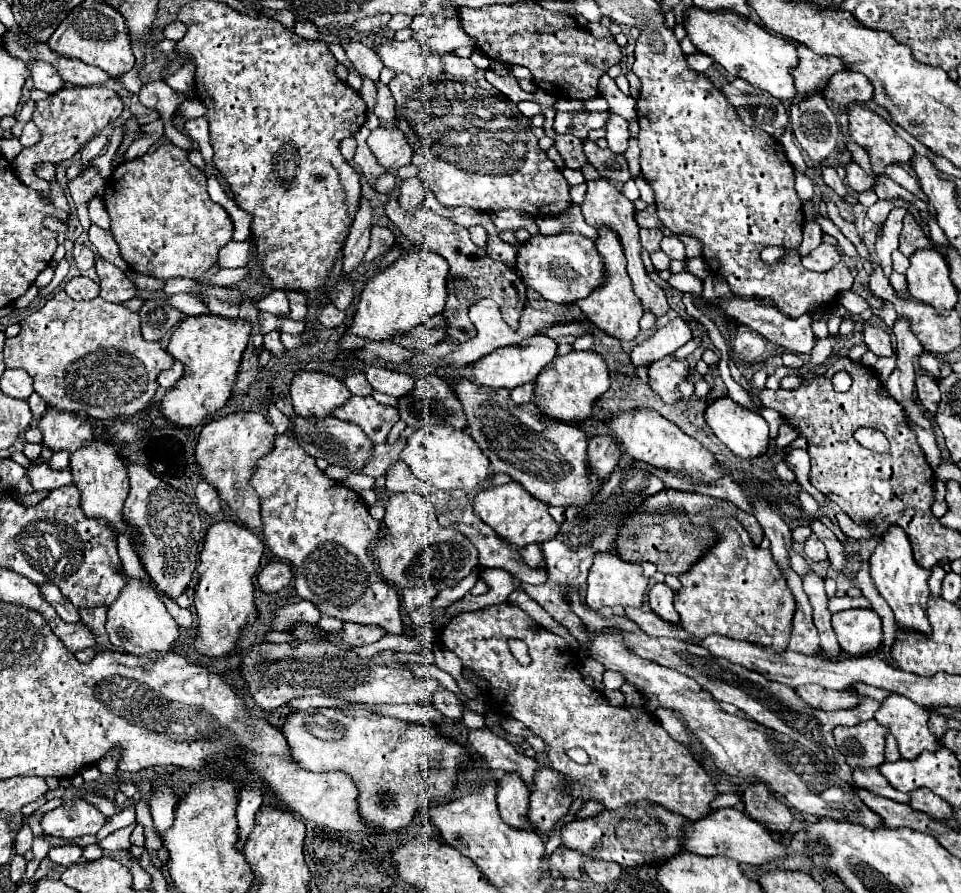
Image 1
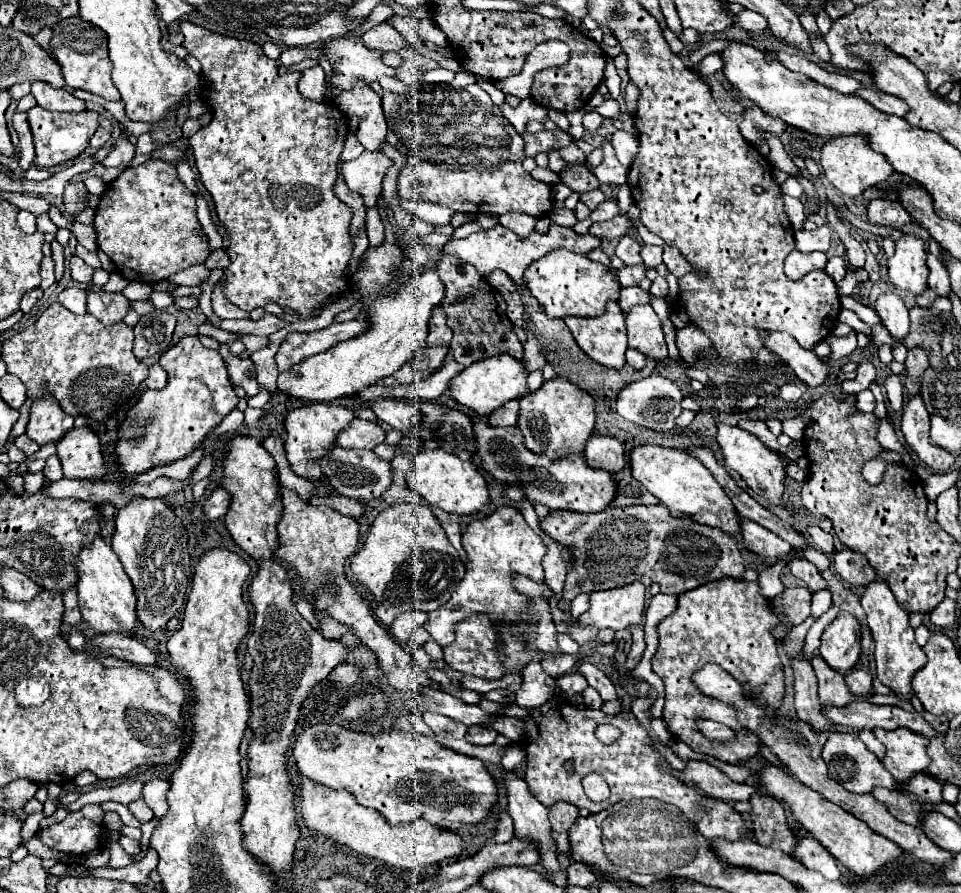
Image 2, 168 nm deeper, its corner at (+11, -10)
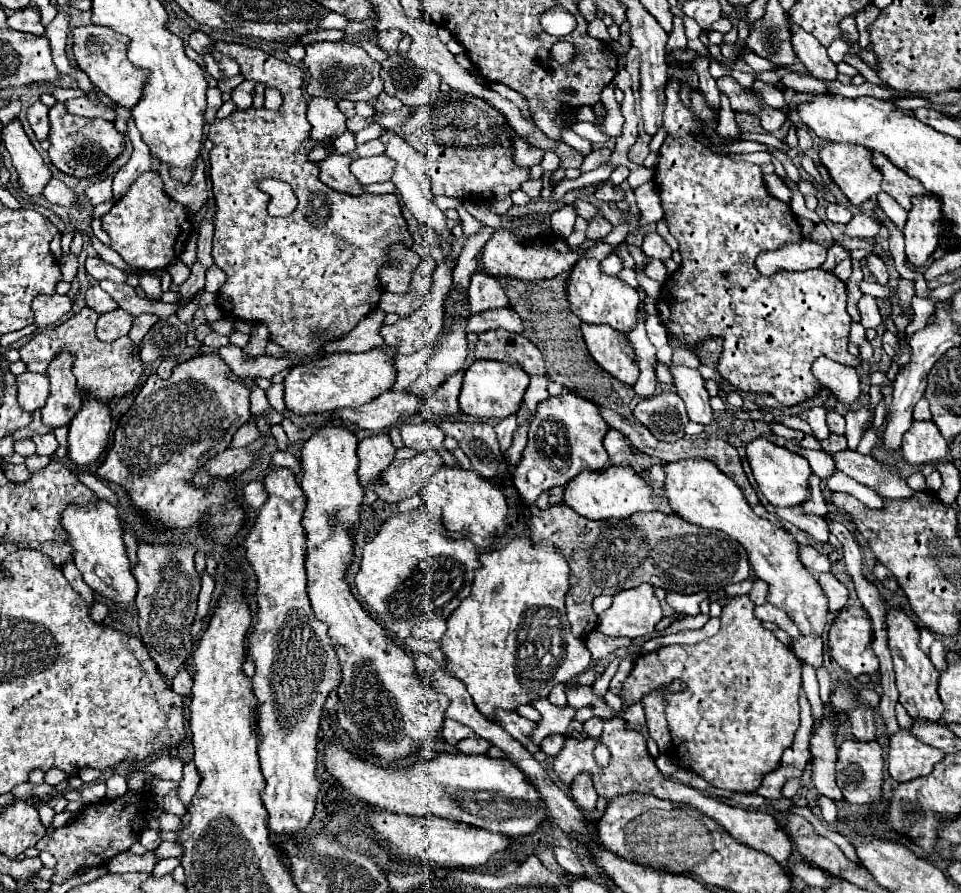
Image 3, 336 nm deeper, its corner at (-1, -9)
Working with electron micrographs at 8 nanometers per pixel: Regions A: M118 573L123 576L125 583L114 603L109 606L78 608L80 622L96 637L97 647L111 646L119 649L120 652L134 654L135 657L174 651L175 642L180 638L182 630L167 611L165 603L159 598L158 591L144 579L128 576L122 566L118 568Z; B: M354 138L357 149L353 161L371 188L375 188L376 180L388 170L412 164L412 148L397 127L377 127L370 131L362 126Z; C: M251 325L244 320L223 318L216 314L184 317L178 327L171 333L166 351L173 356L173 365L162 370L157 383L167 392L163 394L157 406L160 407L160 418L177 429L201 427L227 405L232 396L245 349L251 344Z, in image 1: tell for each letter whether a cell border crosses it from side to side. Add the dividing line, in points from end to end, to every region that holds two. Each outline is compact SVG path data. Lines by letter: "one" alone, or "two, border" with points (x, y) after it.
A: two, border (106, 606), (104, 629), (110, 645)
B: two, border (370, 131), (365, 140), (366, 146), (376, 161), (387, 170)
C: two, border (174, 359), (176, 358), (182, 364), (182, 376), (173, 387), (167, 390)

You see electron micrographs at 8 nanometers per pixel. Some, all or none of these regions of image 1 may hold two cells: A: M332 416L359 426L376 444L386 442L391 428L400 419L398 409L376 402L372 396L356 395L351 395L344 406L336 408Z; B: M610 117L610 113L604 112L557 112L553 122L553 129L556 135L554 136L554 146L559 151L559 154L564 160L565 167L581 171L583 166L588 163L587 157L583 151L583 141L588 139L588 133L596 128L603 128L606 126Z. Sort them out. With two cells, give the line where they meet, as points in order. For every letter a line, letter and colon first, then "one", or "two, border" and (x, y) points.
A: one
B: two, border (556, 134), (570, 133), (582, 141)

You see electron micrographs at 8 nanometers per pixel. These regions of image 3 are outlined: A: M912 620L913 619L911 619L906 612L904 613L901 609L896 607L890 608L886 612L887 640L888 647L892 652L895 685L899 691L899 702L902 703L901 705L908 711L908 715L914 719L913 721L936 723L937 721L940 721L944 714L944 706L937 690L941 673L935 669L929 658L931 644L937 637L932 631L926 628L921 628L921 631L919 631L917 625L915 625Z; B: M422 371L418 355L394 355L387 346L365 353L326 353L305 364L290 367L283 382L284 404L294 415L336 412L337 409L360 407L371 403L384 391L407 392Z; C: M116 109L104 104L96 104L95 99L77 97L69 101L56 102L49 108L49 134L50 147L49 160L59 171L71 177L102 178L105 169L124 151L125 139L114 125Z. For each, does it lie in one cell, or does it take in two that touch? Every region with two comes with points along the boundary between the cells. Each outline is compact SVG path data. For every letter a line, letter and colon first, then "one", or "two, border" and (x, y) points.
A: two, border (919, 631), (917, 646), (928, 657)
B: two, border (394, 355), (391, 360), (394, 370), (391, 389)
C: two, border (65, 103), (66, 109), (73, 114), (91, 118), (99, 117), (113, 122)

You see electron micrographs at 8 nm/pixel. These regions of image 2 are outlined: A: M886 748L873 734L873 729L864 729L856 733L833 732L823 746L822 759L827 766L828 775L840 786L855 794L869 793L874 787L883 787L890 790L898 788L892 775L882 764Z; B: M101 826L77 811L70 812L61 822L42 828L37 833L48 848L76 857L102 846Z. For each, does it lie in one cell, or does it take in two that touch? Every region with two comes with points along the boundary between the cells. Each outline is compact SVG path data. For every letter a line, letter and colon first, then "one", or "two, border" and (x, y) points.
A: two, border (856, 732), (859, 739), (880, 760)
B: one

